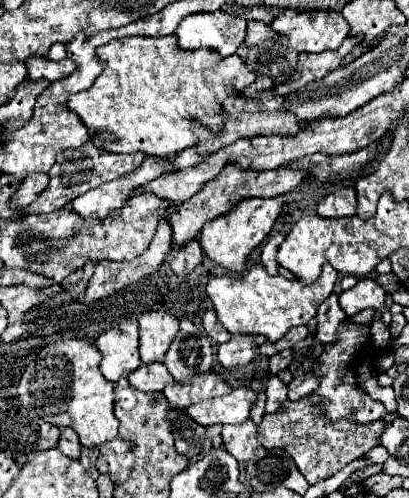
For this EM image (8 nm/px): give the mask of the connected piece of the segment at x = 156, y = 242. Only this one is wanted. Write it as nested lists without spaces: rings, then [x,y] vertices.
[[[163,217],[157,225],[157,233],[155,233],[151,245],[147,247],[147,251],[143,255],[139,255],[131,263],[129,261],[125,261],[125,263],[99,261],[97,263],[95,273],[89,281],[87,291],[85,291],[83,303],[89,305],[93,301],[111,297],[117,291],[121,291],[123,287],[127,287],[131,283],[137,283],[145,275],[157,271],[159,265],[163,263],[165,255],[169,253],[169,241],[171,241],[169,223],[165,223],[165,217]]]

